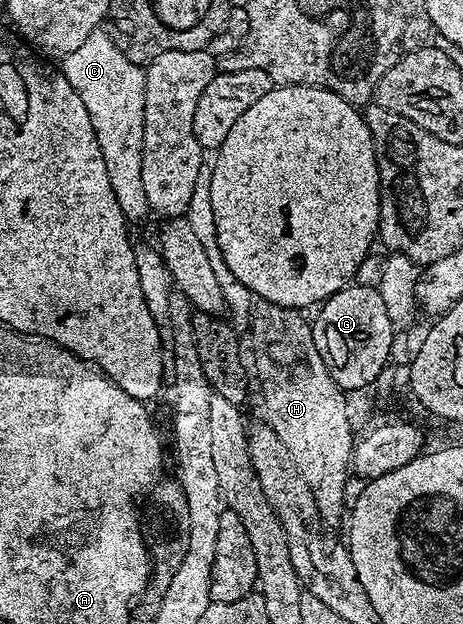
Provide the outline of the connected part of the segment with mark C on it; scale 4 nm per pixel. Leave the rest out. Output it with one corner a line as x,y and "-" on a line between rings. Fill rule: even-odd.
106,30
88,34
83,44
72,50
72,54
61,57
60,64
62,76
72,82
72,90
80,94
80,102
84,102
88,118
92,118
92,130
96,130
96,142
100,142
108,182
112,182
112,194
116,194
120,210
130,222
149,217
151,210
141,177
147,69
133,64

